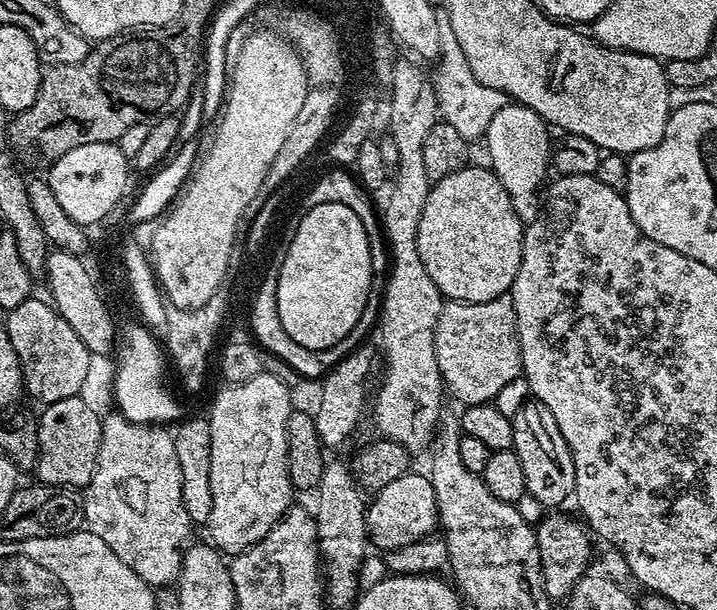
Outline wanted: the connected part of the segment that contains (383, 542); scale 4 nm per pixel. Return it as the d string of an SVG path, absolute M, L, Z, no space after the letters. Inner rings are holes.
M410 470L402 478L394 478L394 482L382 486L371 497L366 515L371 547L382 548L385 553L433 535L438 528L438 513L431 479L427 475L419 476L416 470Z

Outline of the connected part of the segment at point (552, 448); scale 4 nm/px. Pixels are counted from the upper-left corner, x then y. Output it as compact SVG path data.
M529 398L512 416L512 429L514 442L511 451L516 452L518 462L522 462L526 493L533 495L544 510L559 509L567 500L569 503L576 494L574 458L570 446L566 446L566 438L562 438L562 430L558 430L558 422L554 422L554 414L546 410L541 400Z

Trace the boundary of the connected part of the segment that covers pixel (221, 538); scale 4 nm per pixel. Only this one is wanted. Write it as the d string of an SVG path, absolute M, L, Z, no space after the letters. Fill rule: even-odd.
M265 370L259 372L254 378L250 378L250 382L242 382L241 384L229 384L221 387L221 392L217 394L212 400L212 413L206 416L208 425L210 426L210 498L212 505L210 506L210 518L206 525L206 531L209 532L211 543L215 545L221 553L235 554L237 552L244 552L247 548L252 548L262 538L266 538L266 534L270 534L272 527L279 522L284 515L288 513L289 508L293 507L294 489L291 482L286 482L288 476L288 447L286 446L286 422L288 416L293 412L290 388L285 381L280 380L279 377L271 371ZM222 442L240 442L240 446L228 446L224 444L224 470L222 470Z

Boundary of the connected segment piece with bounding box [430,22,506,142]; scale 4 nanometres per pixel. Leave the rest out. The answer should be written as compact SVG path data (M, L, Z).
M444 22L440 25L441 50L435 61L436 73L430 79L436 88L436 107L443 123L454 126L458 134L469 142L479 141L490 126L490 118L498 114L506 103L504 93L478 82L470 70L470 62L466 62L466 54L462 54L462 46L458 46L458 38L454 38L454 30Z

